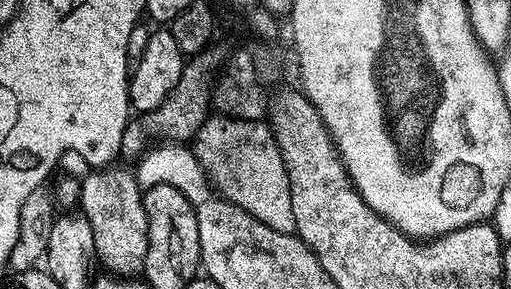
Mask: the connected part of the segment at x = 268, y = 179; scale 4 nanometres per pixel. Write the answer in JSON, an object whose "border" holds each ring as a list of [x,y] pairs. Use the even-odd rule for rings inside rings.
{"border":[[[210,116],[194,139],[196,159],[212,179],[212,185],[238,204],[250,216],[270,224],[278,232],[296,234],[294,207],[290,204],[290,180],[282,152],[267,121],[251,122],[245,118]]]}

